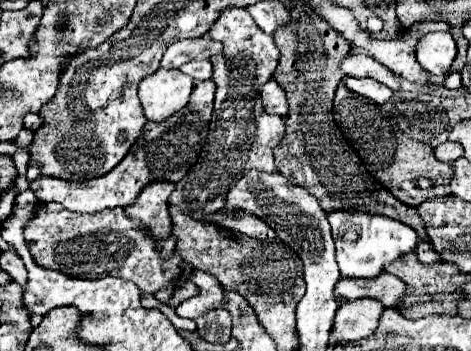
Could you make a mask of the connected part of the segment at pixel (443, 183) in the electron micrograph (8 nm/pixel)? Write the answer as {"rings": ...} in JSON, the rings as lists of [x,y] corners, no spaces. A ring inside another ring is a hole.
{"rings":[[[399,138],[399,158],[395,158],[395,166],[387,166],[387,170],[383,170],[383,166],[379,166],[379,174],[375,174],[375,180],[387,188],[395,198],[399,198],[399,202],[417,208],[421,202],[435,198],[435,196],[443,196],[443,190],[447,190],[451,178],[453,178],[453,166],[447,162],[439,162],[435,158],[435,154],[431,154],[431,146],[423,144],[423,146],[415,146],[415,140],[411,138],[411,142],[407,142],[407,138]],[[419,176],[427,176],[433,180],[433,188],[429,190],[419,190],[417,188],[417,178]]]}

